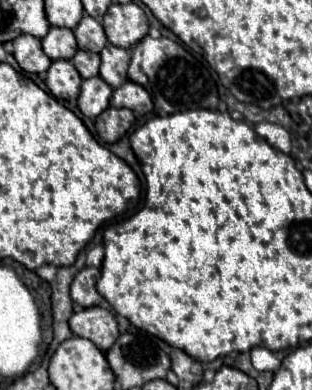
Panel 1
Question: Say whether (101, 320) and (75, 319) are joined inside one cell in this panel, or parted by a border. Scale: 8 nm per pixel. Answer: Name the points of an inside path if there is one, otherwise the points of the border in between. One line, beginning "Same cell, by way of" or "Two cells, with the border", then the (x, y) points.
Same cell, by way of (89, 315)

